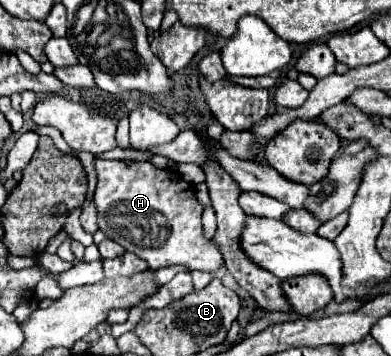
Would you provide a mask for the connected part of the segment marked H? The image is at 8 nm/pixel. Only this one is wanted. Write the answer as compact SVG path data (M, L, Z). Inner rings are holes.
M96 161L98 185L94 193L94 203L98 209L98 227L112 241L120 243L126 251L148 261L150 269L162 269L168 265L184 263L190 271L208 271L224 267L224 257L214 241L206 241L202 233L202 205L196 199L194 187L188 185L180 175L170 169L158 169L152 163L122 163L122 161Z

